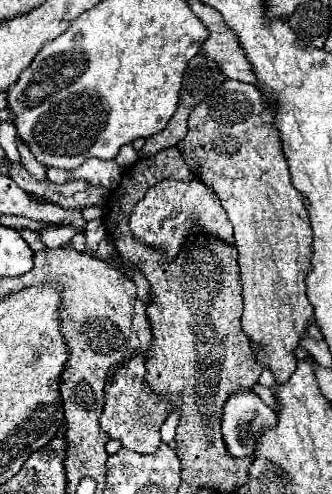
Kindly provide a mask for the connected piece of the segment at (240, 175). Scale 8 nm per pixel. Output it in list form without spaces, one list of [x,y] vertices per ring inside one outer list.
[[[226,79],[210,97],[196,105],[188,117],[188,133],[178,143],[184,161],[192,167],[196,179],[216,191],[222,207],[234,225],[236,249],[240,253],[242,277],[242,331],[246,333],[256,361],[268,367],[278,385],[284,385],[296,371],[296,349],[302,335],[314,319],[314,309],[306,297],[306,275],[310,273],[312,257],[312,229],[304,199],[290,181],[290,171],[282,153],[278,131],[274,127],[274,111],[266,105],[256,85]]]

